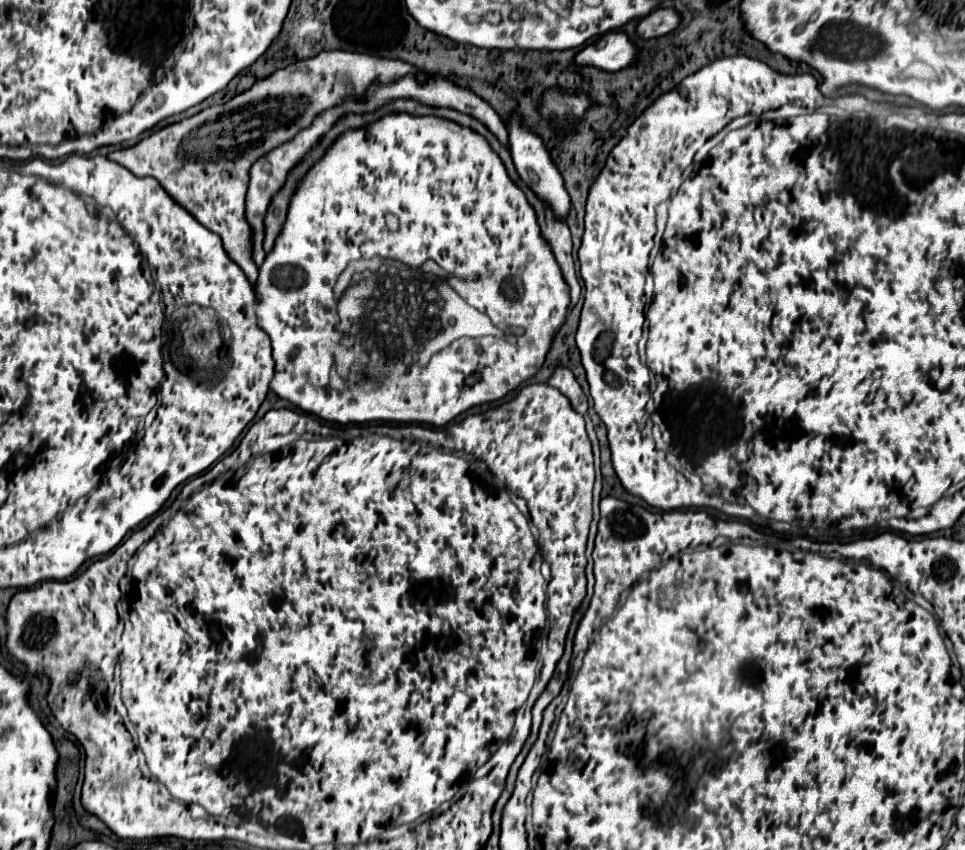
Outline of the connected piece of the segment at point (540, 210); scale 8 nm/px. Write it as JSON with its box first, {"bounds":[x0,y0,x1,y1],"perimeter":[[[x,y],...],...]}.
{"bounds":[502,160,580,308],"perimeter":[[[506,160],[502,162],[508,170],[508,176],[512,178],[512,182],[516,186],[520,186],[528,198],[528,202],[532,204],[534,212],[536,212],[536,218],[538,218],[538,224],[540,224],[540,232],[542,232],[542,238],[550,244],[552,248],[552,254],[562,270],[562,276],[570,288],[570,308],[574,308],[574,304],[578,302],[580,298],[580,284],[578,284],[578,278],[576,278],[576,270],[574,270],[574,260],[572,260],[572,240],[570,240],[570,230],[566,226],[566,222],[556,222],[554,220],[554,214],[546,208],[546,204],[542,204],[542,200],[534,198],[534,192],[530,192],[530,188],[526,188],[526,184],[518,178],[516,174],[516,168],[512,164],[512,160]]]}

